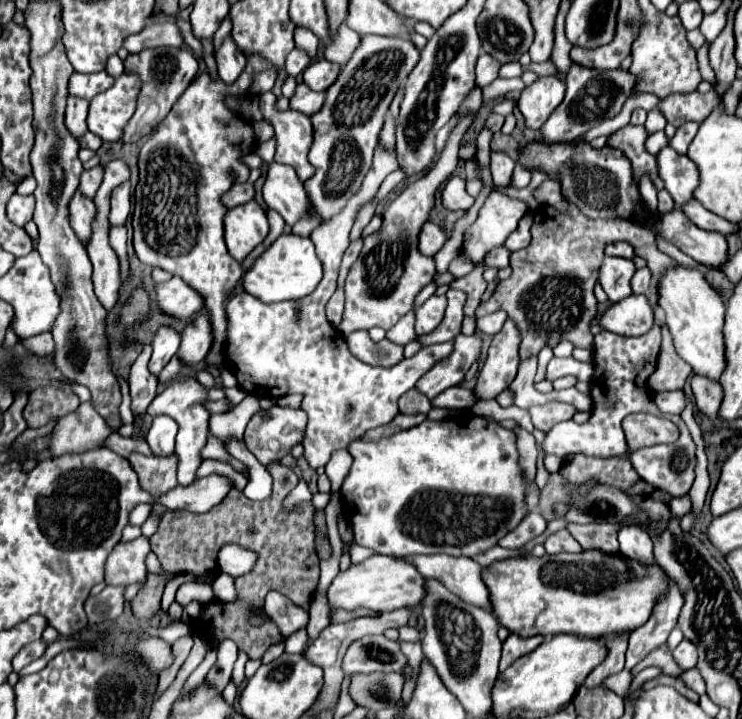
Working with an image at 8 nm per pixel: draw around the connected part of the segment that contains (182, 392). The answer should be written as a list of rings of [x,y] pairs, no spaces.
[[[178,377],[170,381],[148,405],[148,415],[158,417],[158,415],[168,415],[178,423],[178,435],[176,435],[176,457],[178,457],[178,483],[180,485],[192,485],[196,479],[196,471],[202,463],[202,449],[208,439],[208,419],[210,413],[206,409],[208,401],[208,391],[202,387],[196,379],[192,377]]]

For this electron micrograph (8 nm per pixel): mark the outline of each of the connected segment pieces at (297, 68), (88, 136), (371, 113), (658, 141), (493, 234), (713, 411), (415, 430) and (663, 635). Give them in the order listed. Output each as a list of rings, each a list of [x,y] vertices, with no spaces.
[[[302,49],[290,51],[290,55],[286,59],[286,71],[288,71],[288,75],[296,77],[298,73],[302,73],[310,65],[310,61],[312,59],[310,59],[310,55],[306,51],[302,51]]]
[[[86,131],[86,133],[80,137],[80,145],[82,145],[82,147],[88,147],[88,149],[92,149],[92,151],[98,151],[100,145],[102,145],[102,139],[100,139],[98,135]]]
[[[376,35],[362,37],[360,47],[342,67],[340,79],[336,79],[336,83],[326,91],[324,107],[312,115],[314,145],[308,159],[314,163],[316,175],[304,185],[314,205],[312,213],[320,213],[324,221],[336,215],[350,195],[358,191],[368,167],[372,165],[372,151],[378,143],[388,107],[416,67],[418,59],[420,51],[410,39]]]
[[[658,131],[658,133],[654,133],[654,135],[650,135],[650,137],[646,139],[646,149],[648,149],[652,155],[658,155],[664,145],[666,145],[666,135],[664,135],[664,131]]]
[[[492,191],[484,205],[480,207],[478,211],[478,217],[476,221],[472,223],[470,229],[466,229],[466,235],[468,235],[468,241],[462,245],[464,251],[468,253],[468,257],[474,261],[474,263],[480,263],[486,253],[492,249],[492,247],[498,247],[498,245],[504,245],[506,237],[518,227],[518,221],[528,213],[528,205],[524,201],[518,201],[518,199],[512,199],[500,191]]]
[[[692,377],[692,391],[694,391],[694,403],[696,409],[708,417],[710,421],[718,419],[718,411],[720,411],[720,403],[722,403],[722,387],[718,383],[712,383],[710,379],[704,377]]]
[[[468,415],[468,417],[456,417],[456,419],[442,419],[442,421],[422,421],[410,429],[398,431],[378,443],[364,443],[364,441],[354,441],[348,447],[350,455],[354,457],[352,469],[348,477],[344,479],[344,485],[340,489],[342,495],[342,505],[344,505],[344,515],[348,523],[354,529],[354,537],[358,545],[370,547],[380,555],[434,555],[434,553],[446,553],[452,557],[474,557],[478,553],[484,553],[486,549],[498,545],[498,541],[508,533],[518,527],[518,523],[530,513],[526,507],[526,479],[520,467],[520,453],[516,447],[516,433],[510,429],[504,429],[498,421],[486,415]]]
[[[668,577],[668,587],[660,593],[660,599],[654,605],[650,619],[630,633],[630,643],[628,643],[628,651],[626,651],[626,669],[628,671],[636,663],[640,663],[652,649],[666,643],[670,631],[678,623],[682,605],[684,605],[684,597],[682,597],[678,585],[674,583],[674,579]]]

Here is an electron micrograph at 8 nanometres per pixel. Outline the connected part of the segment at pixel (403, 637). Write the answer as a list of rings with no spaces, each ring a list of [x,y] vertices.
[[[404,625],[398,629],[398,641],[410,641],[410,643],[416,643],[422,639],[422,629],[418,627],[410,627],[410,625]]]

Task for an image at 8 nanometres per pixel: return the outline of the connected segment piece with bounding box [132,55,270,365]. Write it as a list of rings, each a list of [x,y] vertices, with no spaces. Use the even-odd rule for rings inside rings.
[[[248,55],[244,71],[230,85],[220,79],[212,79],[208,69],[202,71],[142,145],[138,155],[140,181],[134,191],[132,213],[134,249],[144,265],[180,275],[190,287],[204,295],[214,327],[214,343],[206,357],[208,365],[224,361],[220,355],[228,323],[224,315],[224,301],[242,277],[240,263],[230,257],[224,245],[222,219],[228,209],[220,199],[234,183],[248,181],[250,169],[242,157],[252,153],[258,145],[252,123],[232,111],[226,105],[226,97],[250,97],[256,71],[264,71],[268,65],[270,63],[264,57]],[[230,171],[236,173],[236,179],[230,177]],[[144,229],[152,229],[156,235],[144,235]]]

